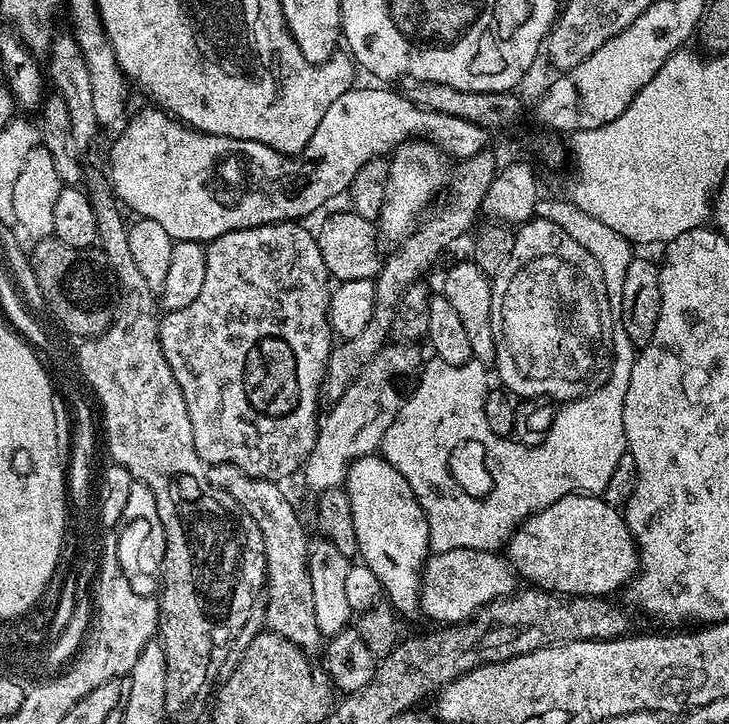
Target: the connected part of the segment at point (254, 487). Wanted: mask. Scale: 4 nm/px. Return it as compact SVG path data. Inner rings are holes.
M232 464L211 465L208 480L214 482L214 486L225 488L236 499L238 506L242 506L242 510L246 510L246 514L254 518L258 530L262 530L266 554L266 599L263 605L267 631L277 632L282 638L294 642L294 646L298 646L303 652L319 653L322 637L314 618L314 590L310 590L308 573L310 539L304 534L304 524L300 521L295 506L280 489L283 487L275 480L248 476L241 468L235 468Z

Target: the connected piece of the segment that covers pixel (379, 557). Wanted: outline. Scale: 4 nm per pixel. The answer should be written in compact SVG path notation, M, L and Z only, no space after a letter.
M373 454L358 458L348 467L346 491L354 514L354 534L358 534L359 559L374 570L387 603L397 613L415 613L420 606L420 573L430 555L430 530L410 482L383 455Z

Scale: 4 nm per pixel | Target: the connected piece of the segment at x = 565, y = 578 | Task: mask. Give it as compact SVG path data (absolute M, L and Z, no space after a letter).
M603 495L563 496L540 512L520 523L506 545L506 559L517 577L528 579L529 585L546 592L558 592L570 596L611 597L624 583L635 577L638 571L638 549L621 509L610 506Z

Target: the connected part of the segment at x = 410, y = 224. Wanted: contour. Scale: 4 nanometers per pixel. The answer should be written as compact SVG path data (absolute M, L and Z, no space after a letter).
M423 138L409 140L408 143L400 145L400 147L397 148L395 152L391 153L390 159L388 160L388 197L386 198L386 202L382 206L382 214L380 215L380 219L378 221L379 235L383 237L385 241L387 241L386 239L388 239L390 242L389 245L395 246L399 244L401 240L404 240L405 238L412 235L412 233L416 231L418 225L421 223L422 217L425 215L424 207L426 207L427 204L430 203L431 200L435 198L436 191L438 191L439 188L441 191L441 189L445 187L446 181L449 179L450 168L447 168L447 166L444 165L444 163L446 163L446 157L444 153L441 152L440 149L437 148L435 144L429 144L428 141Z

